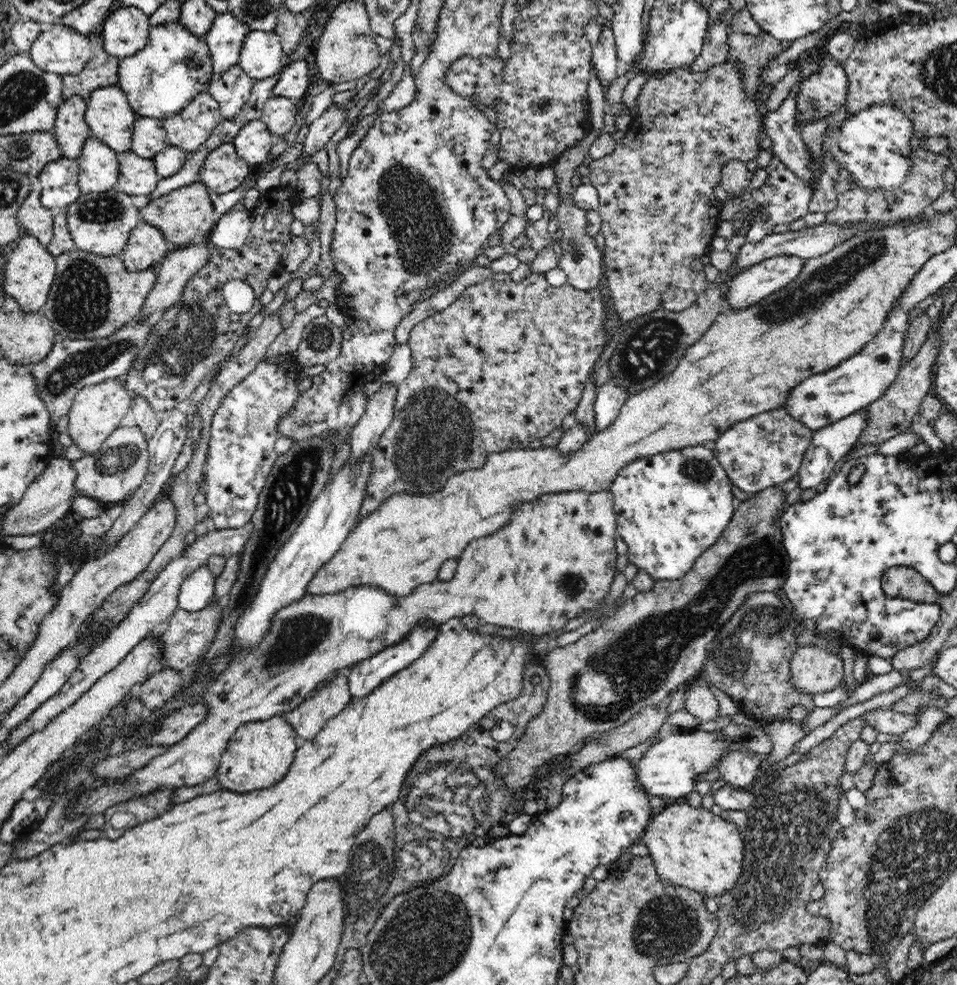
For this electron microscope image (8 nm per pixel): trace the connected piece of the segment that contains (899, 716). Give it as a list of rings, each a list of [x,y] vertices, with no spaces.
[[[872,709],[862,715],[866,719],[866,724],[873,726],[878,732],[884,734],[896,734],[901,736],[906,730],[917,728],[917,715],[904,714],[889,709]]]

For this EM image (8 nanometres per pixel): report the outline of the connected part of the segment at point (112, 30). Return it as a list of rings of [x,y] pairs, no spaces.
[[[120,7],[104,20],[102,29],[97,33],[102,37],[102,44],[106,52],[112,56],[118,57],[120,60],[124,57],[136,54],[142,50],[149,37],[150,17],[136,7]]]

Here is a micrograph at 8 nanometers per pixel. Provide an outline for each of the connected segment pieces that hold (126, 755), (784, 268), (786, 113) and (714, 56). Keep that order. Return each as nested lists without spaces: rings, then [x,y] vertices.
[[[144,744],[136,750],[128,752],[123,751],[121,754],[108,755],[100,759],[93,766],[94,778],[115,779],[130,776],[134,770],[146,766],[148,760],[152,760],[158,754],[164,754],[168,750],[168,745],[146,745]]]
[[[779,255],[742,269],[729,283],[728,308],[745,309],[790,284],[804,268],[805,260]]]
[[[796,85],[784,102],[779,113],[761,116],[761,126],[765,127],[765,136],[772,140],[773,156],[778,157],[798,178],[812,182],[817,189],[818,181],[812,171],[809,150],[805,146],[797,128],[797,103],[794,100],[798,92]]]
[[[724,21],[712,22],[710,28],[707,28],[699,57],[691,64],[688,70],[696,74],[696,72],[706,72],[712,66],[724,63],[729,51],[727,43],[729,33],[730,31]]]

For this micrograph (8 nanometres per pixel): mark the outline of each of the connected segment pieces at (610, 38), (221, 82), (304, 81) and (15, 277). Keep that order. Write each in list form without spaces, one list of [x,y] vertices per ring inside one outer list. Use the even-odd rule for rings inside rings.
[[[601,27],[599,41],[592,48],[591,61],[603,88],[612,85],[612,82],[617,78],[616,64],[618,62],[616,60],[617,54],[613,29]]]
[[[240,65],[222,74],[213,74],[209,82],[207,92],[218,102],[221,116],[228,122],[242,111],[255,84]]]
[[[305,59],[290,62],[273,87],[273,97],[285,97],[301,102],[314,84],[309,78],[309,69]]]
[[[23,234],[8,248],[7,256],[1,265],[2,296],[14,297],[23,311],[41,312],[56,276],[56,259],[50,255],[46,246],[36,237]]]

